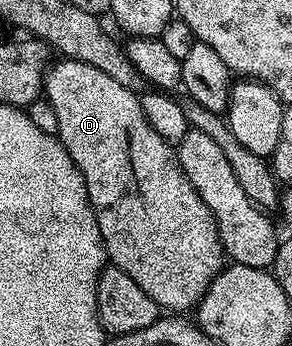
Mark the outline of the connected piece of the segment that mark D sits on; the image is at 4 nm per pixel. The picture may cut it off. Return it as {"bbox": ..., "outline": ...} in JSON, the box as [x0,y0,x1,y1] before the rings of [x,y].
{"bbox":[44,58,224,312],"outline":[[[71,58],[56,62],[47,69],[44,79],[44,97],[50,101],[52,108],[56,108],[56,120],[58,121],[56,137],[58,141],[62,143],[68,156],[72,156],[76,168],[84,176],[84,184],[88,188],[88,196],[90,197],[90,207],[94,209],[96,224],[100,228],[100,236],[106,249],[107,259],[113,265],[119,266],[124,272],[128,272],[128,276],[132,276],[132,280],[136,280],[136,284],[140,284],[140,288],[144,288],[144,292],[148,292],[148,296],[152,296],[152,300],[163,311],[186,312],[189,306],[190,309],[197,307],[198,301],[204,296],[204,292],[210,287],[212,280],[224,268],[224,251],[220,232],[216,228],[216,220],[212,216],[208,204],[204,204],[204,200],[200,200],[196,188],[192,188],[192,184],[178,159],[177,149],[171,143],[164,141],[156,133],[156,128],[152,128],[152,124],[148,124],[148,120],[144,116],[142,99],[135,91],[124,88],[124,84],[119,84],[117,80],[112,80],[112,76],[100,72],[100,68],[92,68],[92,64],[80,64]]]}

